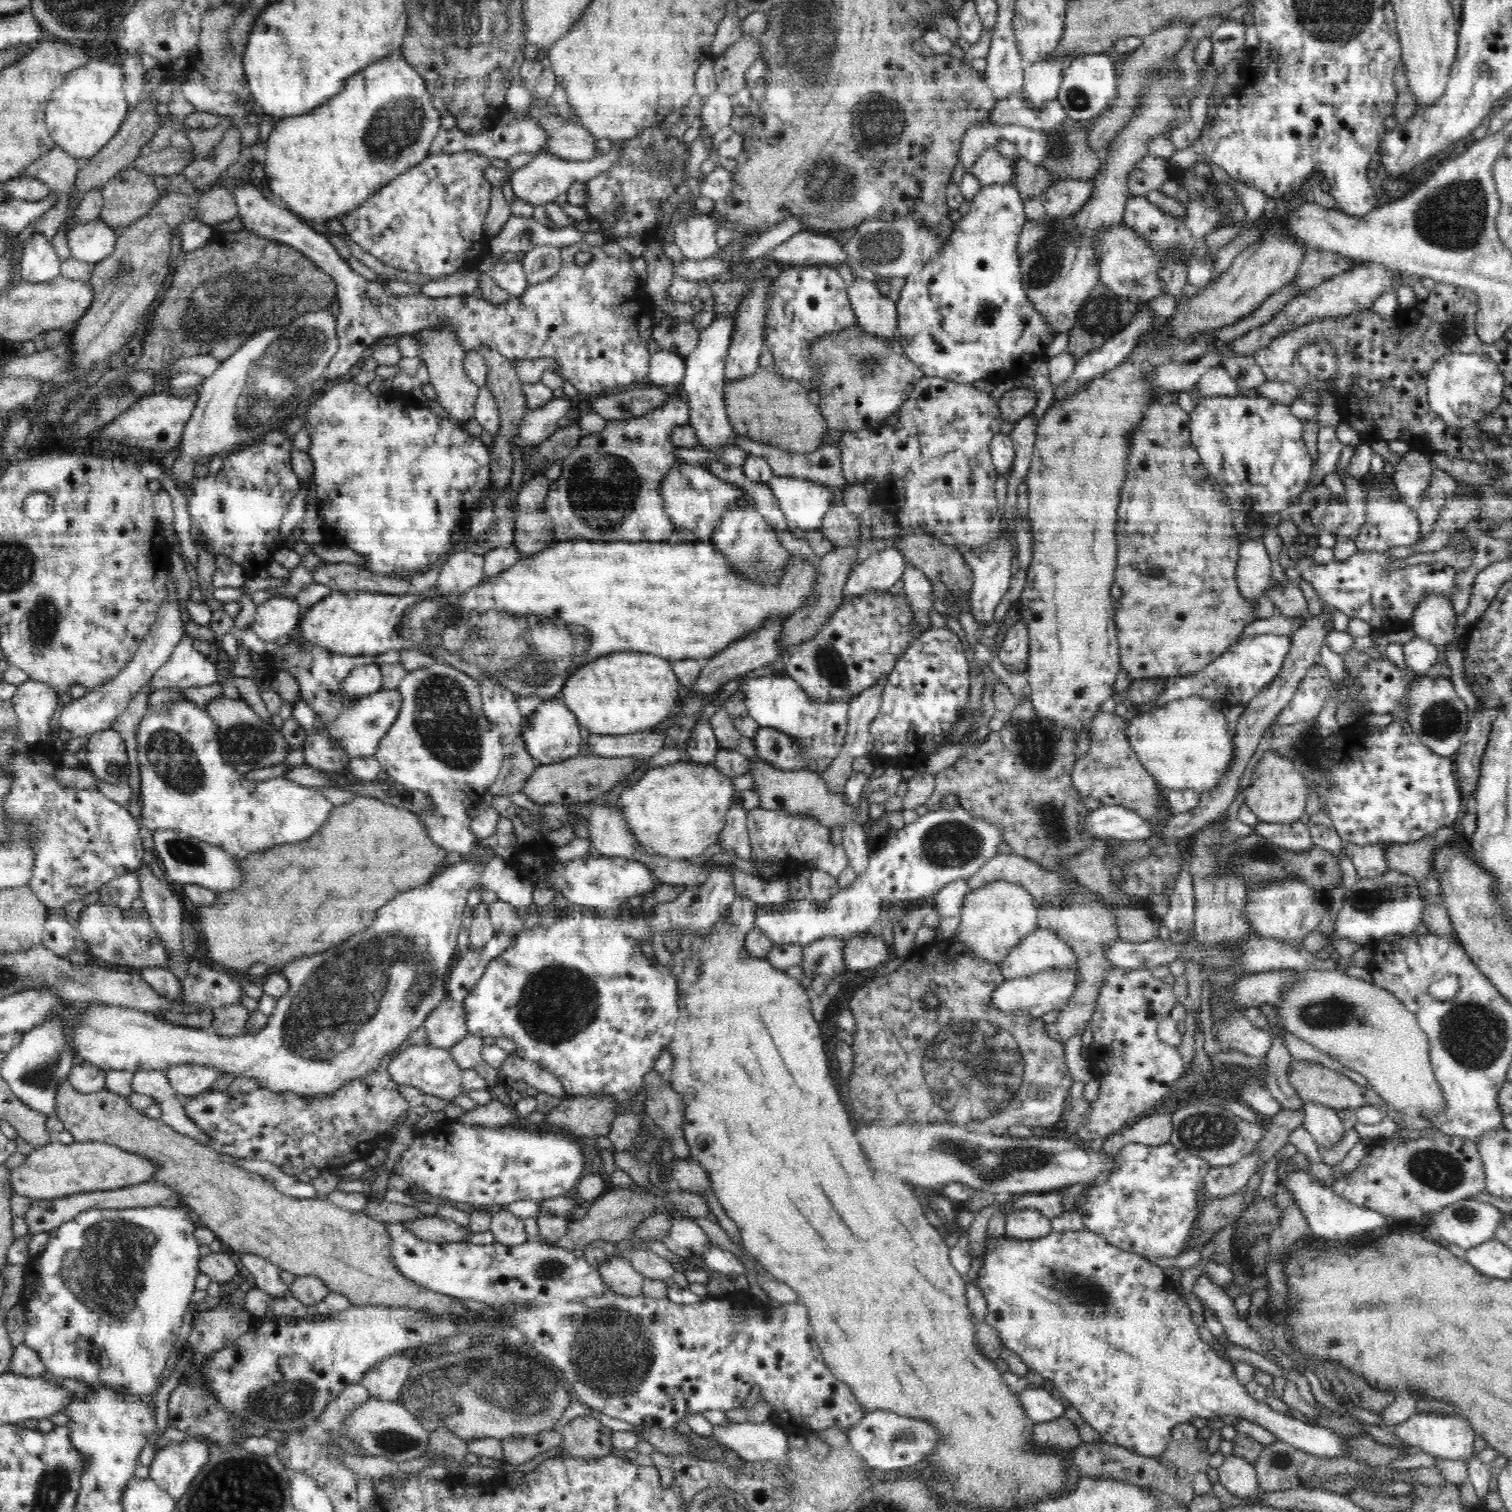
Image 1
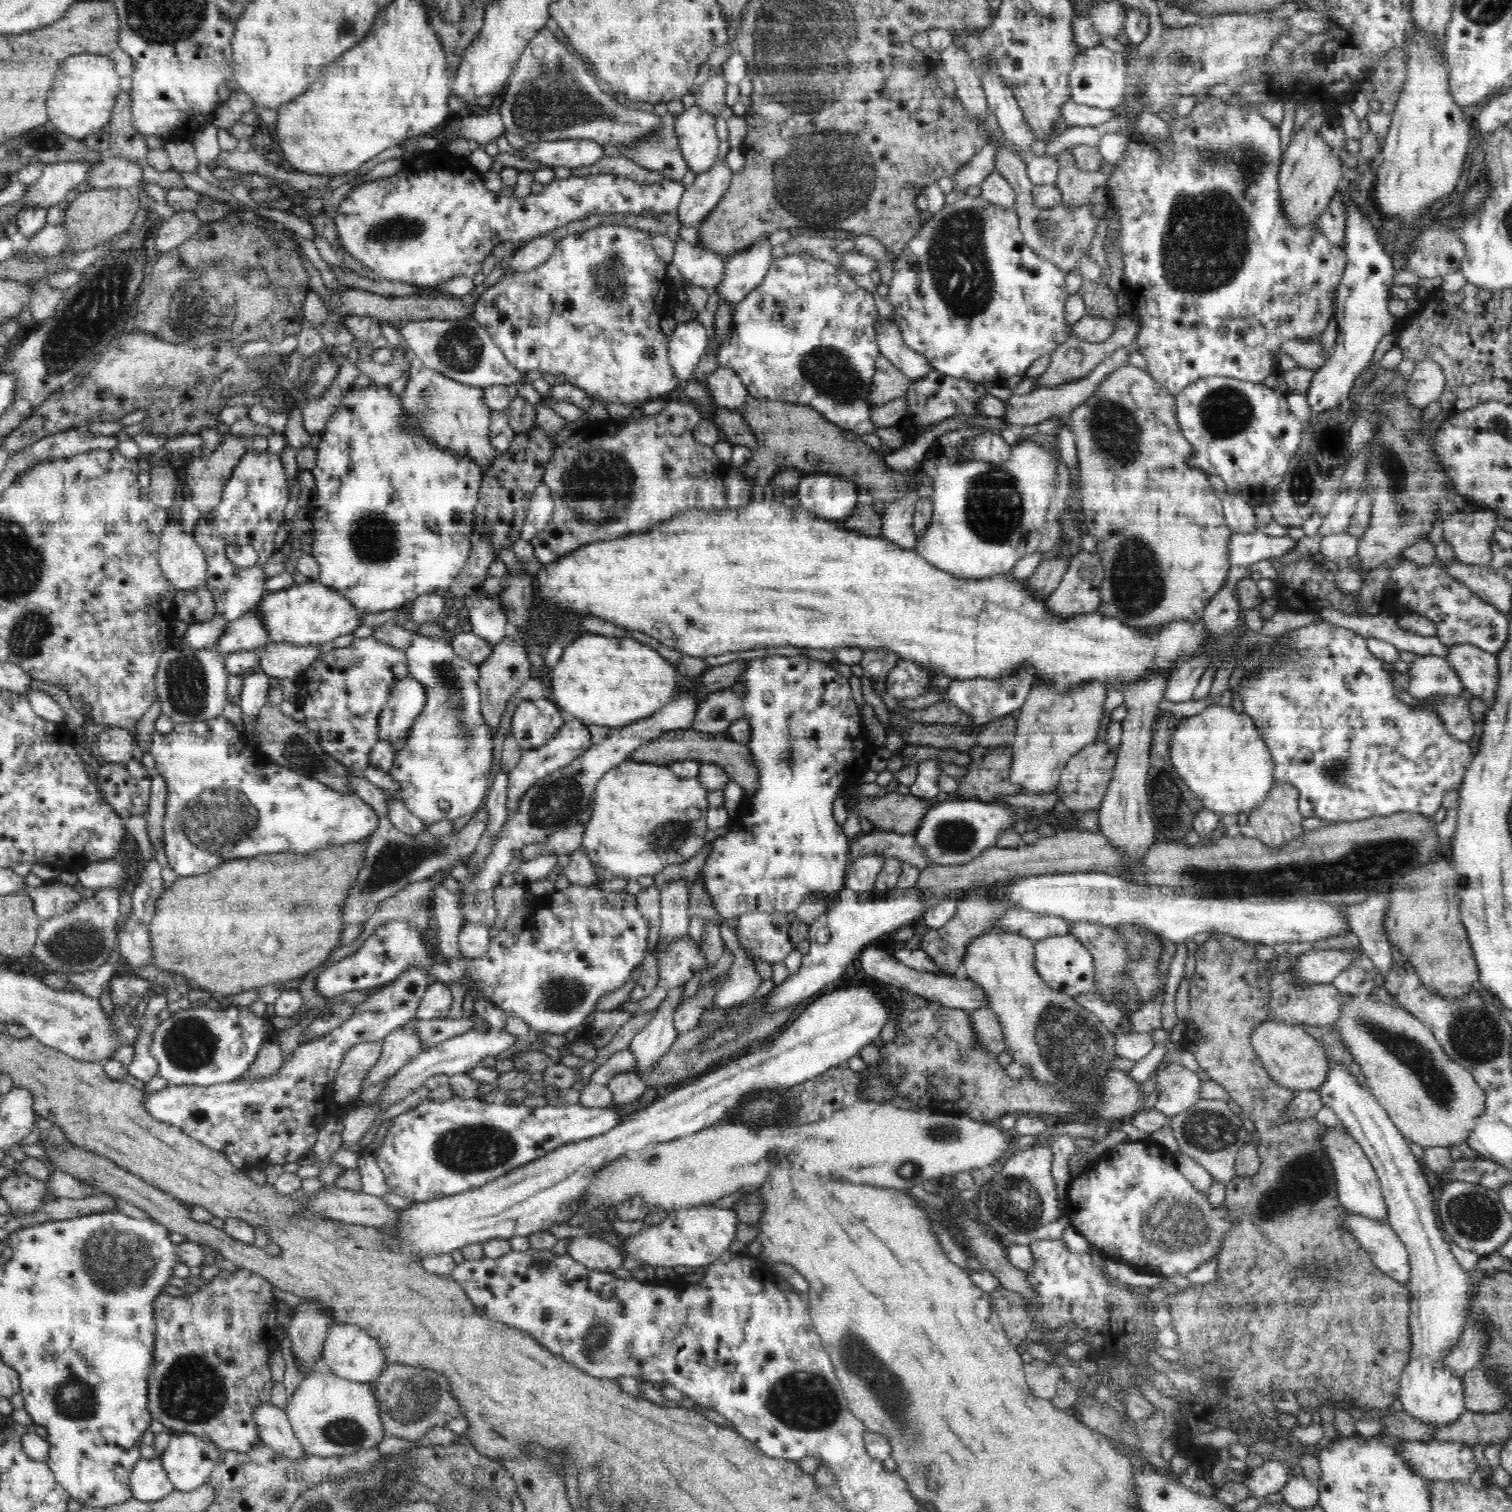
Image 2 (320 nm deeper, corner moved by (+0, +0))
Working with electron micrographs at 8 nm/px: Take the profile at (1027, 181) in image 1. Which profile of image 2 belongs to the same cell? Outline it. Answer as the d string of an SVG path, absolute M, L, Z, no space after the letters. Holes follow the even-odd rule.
M1071 148L1061 151L1056 156L1060 170L1055 180L1055 184L1061 190L1062 205L1064 207L1080 206L1087 204L1094 189L1097 186L1108 185L1115 165L1108 165L1108 170L1097 170L1086 172L1080 170L1071 156Z

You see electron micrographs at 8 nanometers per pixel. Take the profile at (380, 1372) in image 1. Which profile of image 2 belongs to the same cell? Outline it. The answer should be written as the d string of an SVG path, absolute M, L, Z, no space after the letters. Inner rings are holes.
M334 1323L328 1327L321 1354L323 1366L340 1378L358 1383L372 1383L388 1364L381 1344L363 1328Z

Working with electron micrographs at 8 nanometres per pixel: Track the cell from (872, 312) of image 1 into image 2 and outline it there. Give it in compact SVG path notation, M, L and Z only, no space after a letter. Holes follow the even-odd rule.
M880 318L875 327L880 354L891 360L909 379L924 378L933 369L920 351L916 352L904 343L899 326L892 320Z

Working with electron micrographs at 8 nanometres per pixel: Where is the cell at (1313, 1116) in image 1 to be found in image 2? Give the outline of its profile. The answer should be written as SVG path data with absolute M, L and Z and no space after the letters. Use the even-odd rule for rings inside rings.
M1335 1127L1326 1130L1322 1136L1322 1147L1332 1161L1332 1169L1336 1173L1336 1188L1342 1206L1349 1212L1371 1218L1377 1222L1385 1222L1388 1218L1385 1199L1381 1192L1379 1178L1373 1169L1372 1163L1367 1159L1362 1147L1347 1131L1338 1131Z

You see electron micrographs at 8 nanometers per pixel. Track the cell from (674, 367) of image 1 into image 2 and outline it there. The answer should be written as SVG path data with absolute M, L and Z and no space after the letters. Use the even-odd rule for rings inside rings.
M700 318L677 323L669 337L668 361L672 371L683 383L692 381L693 370L700 356L707 351L709 332Z

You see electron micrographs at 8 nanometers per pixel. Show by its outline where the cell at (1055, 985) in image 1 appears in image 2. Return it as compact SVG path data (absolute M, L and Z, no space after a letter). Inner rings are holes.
M876 944L869 945L860 950L857 959L860 961L864 972L872 977L875 982L909 991L914 997L929 999L930 1001L939 1002L948 1008L964 1009L965 1011L987 1007L987 1000L989 998L984 993L984 987L971 979L937 976L932 973L914 970L900 963L893 956L890 956L888 952L878 948Z

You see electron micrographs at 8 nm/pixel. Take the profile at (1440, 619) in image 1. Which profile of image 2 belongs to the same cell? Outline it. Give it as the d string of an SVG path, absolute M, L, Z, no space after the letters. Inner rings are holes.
M1466 643L1448 646L1446 658L1468 692L1481 698L1486 705L1486 711L1490 711L1496 698L1496 686L1500 676L1497 655Z

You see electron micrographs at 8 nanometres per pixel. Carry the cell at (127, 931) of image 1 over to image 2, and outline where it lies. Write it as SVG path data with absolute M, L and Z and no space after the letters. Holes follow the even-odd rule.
M58 880L43 882L41 886L24 890L32 899L33 909L40 919L66 914L82 898L75 886Z

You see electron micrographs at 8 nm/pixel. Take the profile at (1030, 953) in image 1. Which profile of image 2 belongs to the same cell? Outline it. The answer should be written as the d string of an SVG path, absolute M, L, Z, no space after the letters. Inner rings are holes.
M1073 935L1043 938L1035 942L1034 949L1036 971L1049 988L1074 998L1095 990L1092 954Z

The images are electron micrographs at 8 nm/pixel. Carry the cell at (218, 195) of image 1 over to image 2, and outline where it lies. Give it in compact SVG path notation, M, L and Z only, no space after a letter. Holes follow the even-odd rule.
M194 211L175 212L168 221L158 226L155 249L162 255L197 235L203 225Z

